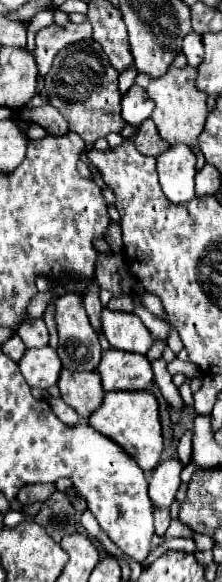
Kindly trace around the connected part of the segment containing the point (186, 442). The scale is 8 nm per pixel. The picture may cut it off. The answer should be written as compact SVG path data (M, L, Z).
M186 431L178 443L178 459L188 465L190 459L192 459L192 437L194 437L194 431Z

